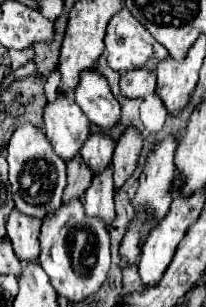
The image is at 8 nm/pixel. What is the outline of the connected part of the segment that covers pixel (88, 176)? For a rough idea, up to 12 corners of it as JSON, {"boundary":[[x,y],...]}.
{"boundary":[[80,154],[66,160],[64,202],[84,196],[92,172]]}

